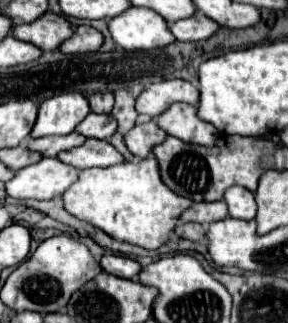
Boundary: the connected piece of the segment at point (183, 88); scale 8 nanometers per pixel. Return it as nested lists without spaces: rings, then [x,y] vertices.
[[[164,79],[144,87],[144,91],[136,97],[136,111],[146,113],[150,117],[160,115],[168,105],[182,101],[196,105],[198,89],[184,79]]]

